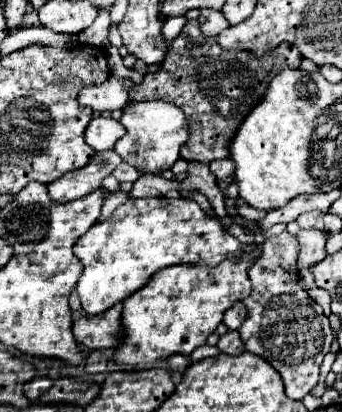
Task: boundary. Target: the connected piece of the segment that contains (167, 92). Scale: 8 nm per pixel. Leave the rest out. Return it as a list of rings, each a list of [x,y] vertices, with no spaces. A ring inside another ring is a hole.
[[[191,19],[183,31],[173,39],[165,63],[157,73],[147,73],[139,85],[133,85],[129,93],[135,101],[167,101],[185,111],[189,121],[189,139],[181,147],[181,157],[185,161],[211,163],[215,159],[227,157],[227,143],[231,135],[251,111],[251,107],[261,99],[267,83],[285,65],[299,67],[301,55],[295,45],[281,43],[263,57],[255,57],[239,49],[223,49],[217,39],[207,39],[199,31],[199,21]]]

